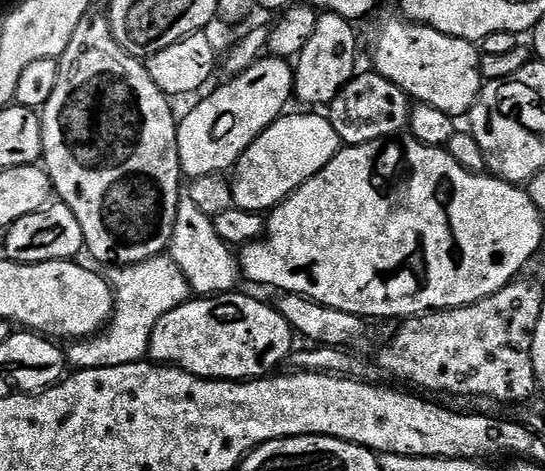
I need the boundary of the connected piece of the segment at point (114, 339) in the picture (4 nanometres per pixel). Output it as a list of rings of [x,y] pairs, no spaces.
[[[168,256],[150,258],[147,262],[120,266],[111,271],[108,281],[114,292],[114,313],[101,332],[75,341],[71,345],[74,347],[69,347],[68,362],[74,370],[116,368],[120,364],[143,361],[150,352],[152,328],[192,294],[184,272],[180,272]]]

